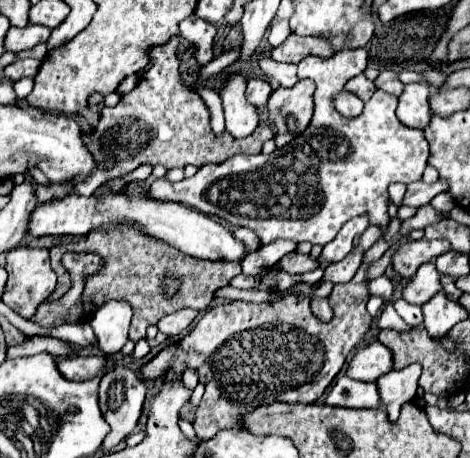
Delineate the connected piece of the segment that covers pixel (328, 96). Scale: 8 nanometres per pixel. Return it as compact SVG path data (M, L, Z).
M344 49L330 59L302 59L298 79L310 79L316 85L314 117L302 135L272 155L234 155L220 165L204 165L194 177L180 183L158 179L148 195L160 201L184 203L236 227L248 227L258 233L264 245L276 239L326 245L348 219L362 213L368 215L370 225L378 225L386 235L390 223L388 185L420 181L430 150L422 130L398 121L394 113L398 99L390 93L376 91L366 103L366 113L354 119L342 117L334 109L334 95L344 89L349 79L362 73L367 63L366 49Z

